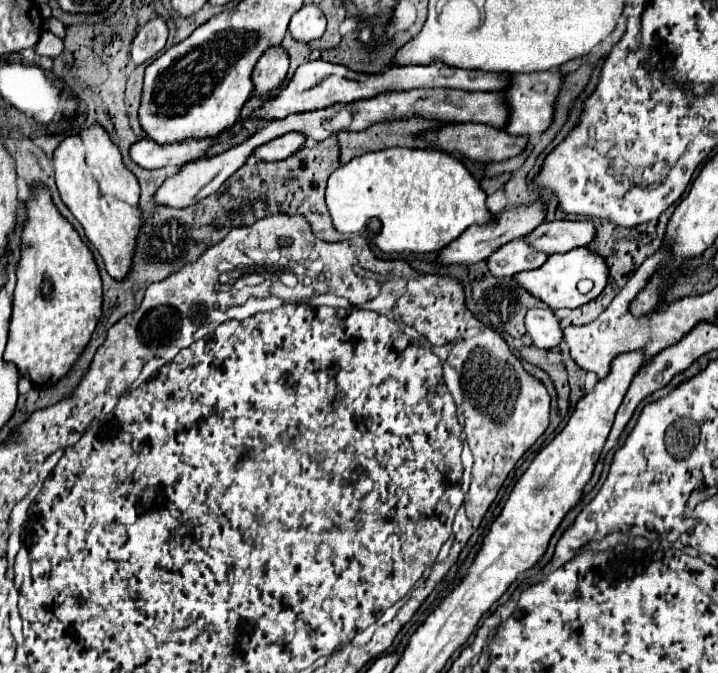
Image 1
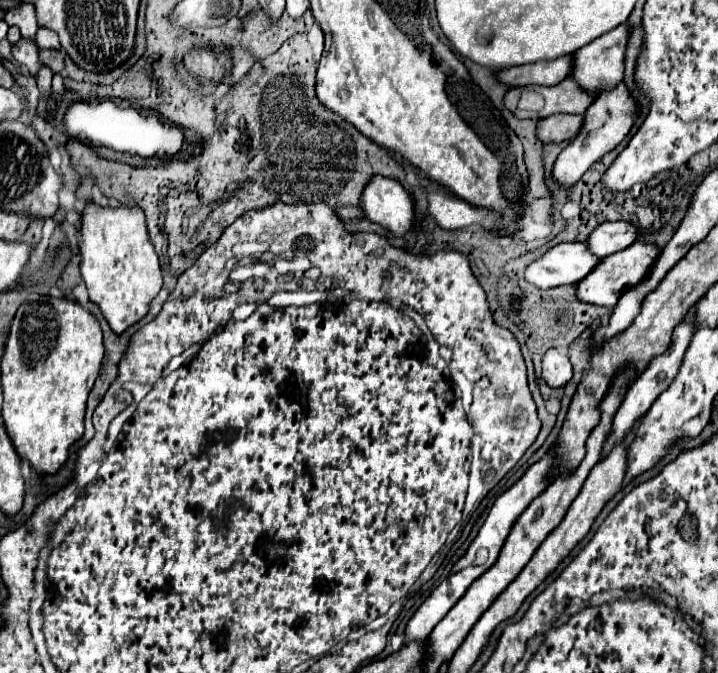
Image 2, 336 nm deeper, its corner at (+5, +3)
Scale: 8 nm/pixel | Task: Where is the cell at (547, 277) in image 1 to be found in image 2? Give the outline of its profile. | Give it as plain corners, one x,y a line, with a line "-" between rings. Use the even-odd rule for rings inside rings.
634,242
632,246
628,246
628,248
624,248
624,250
616,252
616,254
604,256
588,276
584,276
582,280
576,282
576,296
582,302
612,308
616,304
616,300
620,298
620,294
624,292
624,288
626,290
632,288
634,284
638,284
648,274
648,270
650,270
652,262
656,260
656,256
658,256
656,246
644,244
644,242

